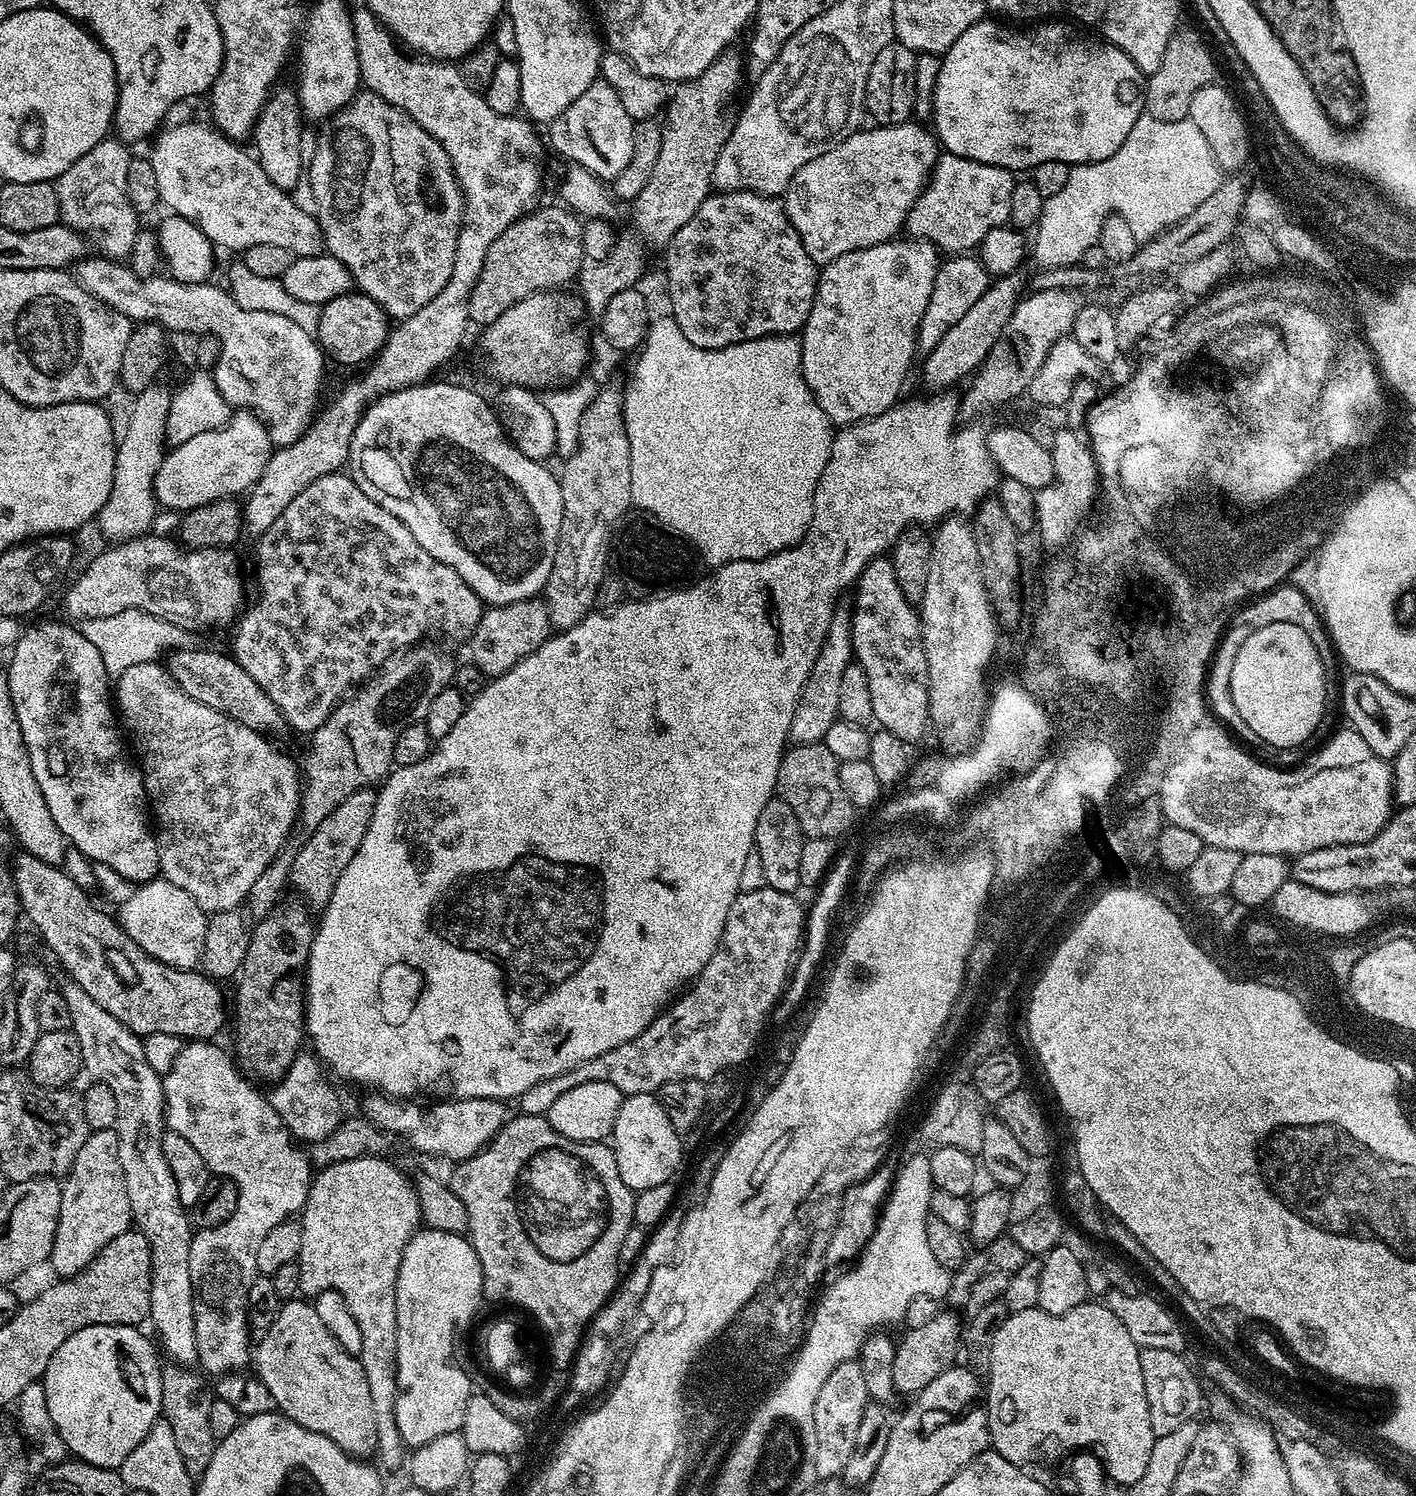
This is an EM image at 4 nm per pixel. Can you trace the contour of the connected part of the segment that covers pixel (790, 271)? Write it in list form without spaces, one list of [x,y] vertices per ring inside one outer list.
[[[717,191],[706,197],[697,212],[700,220],[692,224],[692,232],[696,232],[700,260],[704,256],[720,256],[720,248],[724,252],[732,248],[732,264],[720,260],[720,292],[712,292],[712,308],[704,316],[704,344],[721,344],[725,348],[743,340],[799,333],[816,297],[818,265],[806,254],[806,246],[802,246],[802,238],[798,238],[798,230],[794,230],[783,203],[761,192]]]

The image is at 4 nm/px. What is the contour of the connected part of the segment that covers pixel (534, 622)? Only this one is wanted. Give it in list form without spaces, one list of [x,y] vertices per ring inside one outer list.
[[[533,598],[485,607],[483,614],[480,615],[478,626],[470,637],[471,663],[476,664],[478,670],[484,672],[485,677],[495,678],[510,670],[518,662],[522,662],[522,658],[526,658],[534,650],[538,650],[538,646],[548,641],[552,631],[548,605],[543,599]]]

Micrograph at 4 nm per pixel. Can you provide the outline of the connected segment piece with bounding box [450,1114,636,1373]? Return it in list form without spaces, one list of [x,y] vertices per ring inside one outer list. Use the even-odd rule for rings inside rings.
[[[516,1114],[516,1115],[513,1115],[513,1116],[514,1116],[514,1118],[513,1118],[513,1120],[512,1120],[512,1117],[511,1117],[511,1118],[508,1118],[508,1119],[505,1119],[505,1122],[504,1122],[504,1125],[502,1125],[502,1126],[501,1126],[501,1127],[500,1127],[500,1129],[499,1129],[499,1130],[498,1130],[498,1134],[497,1134],[497,1135],[496,1135],[496,1136],[495,1136],[495,1137],[494,1137],[494,1138],[493,1138],[493,1139],[492,1139],[492,1141],[490,1141],[490,1142],[489,1142],[489,1143],[488,1143],[488,1144],[487,1144],[487,1146],[485,1146],[485,1148],[484,1148],[484,1149],[483,1149],[483,1150],[482,1150],[482,1151],[481,1151],[481,1152],[479,1152],[479,1153],[478,1153],[478,1154],[474,1154],[474,1155],[473,1155],[473,1156],[471,1156],[471,1157],[470,1157],[470,1158],[466,1158],[466,1159],[465,1159],[465,1160],[461,1160],[461,1161],[459,1161],[459,1163],[457,1163],[457,1164],[456,1164],[456,1165],[455,1165],[455,1167],[453,1167],[453,1168],[456,1168],[456,1169],[454,1169],[454,1170],[453,1170],[453,1172],[452,1172],[452,1180],[451,1180],[451,1179],[450,1179],[450,1186],[451,1186],[451,1188],[452,1188],[452,1189],[453,1189],[453,1190],[454,1190],[454,1194],[458,1194],[458,1199],[459,1199],[459,1200],[460,1200],[460,1201],[462,1201],[462,1206],[466,1206],[466,1216],[467,1216],[467,1218],[468,1218],[468,1231],[467,1231],[467,1233],[466,1233],[466,1235],[467,1235],[467,1237],[468,1237],[468,1239],[469,1239],[469,1240],[471,1240],[471,1241],[472,1241],[472,1249],[473,1249],[473,1250],[474,1250],[474,1251],[476,1251],[476,1253],[477,1253],[477,1254],[478,1254],[478,1262],[479,1262],[479,1263],[480,1263],[480,1265],[481,1265],[481,1266],[482,1266],[482,1278],[483,1278],[483,1279],[484,1279],[484,1296],[485,1296],[485,1297],[487,1297],[487,1299],[489,1299],[489,1298],[490,1298],[490,1299],[492,1299],[492,1300],[505,1300],[505,1302],[506,1302],[506,1303],[508,1303],[508,1304],[517,1304],[517,1306],[518,1306],[518,1307],[520,1307],[520,1308],[525,1308],[525,1310],[526,1310],[526,1311],[528,1311],[528,1312],[529,1312],[529,1314],[530,1314],[530,1315],[532,1315],[532,1316],[533,1316],[533,1318],[534,1318],[534,1319],[536,1319],[536,1320],[537,1320],[537,1322],[538,1322],[538,1323],[540,1323],[540,1324],[541,1324],[541,1326],[542,1326],[542,1327],[544,1327],[544,1332],[545,1332],[545,1334],[546,1334],[546,1335],[548,1335],[548,1340],[549,1340],[549,1342],[550,1342],[550,1343],[552,1343],[552,1364],[553,1364],[553,1366],[554,1366],[554,1367],[556,1367],[556,1368],[557,1368],[557,1370],[558,1370],[558,1371],[560,1371],[560,1372],[564,1372],[564,1373],[567,1373],[567,1372],[568,1372],[568,1371],[569,1371],[569,1369],[571,1369],[571,1366],[572,1366],[572,1362],[573,1362],[573,1360],[574,1360],[574,1358],[575,1358],[575,1356],[576,1356],[576,1352],[577,1352],[577,1351],[579,1351],[579,1349],[580,1349],[580,1342],[581,1342],[581,1340],[582,1340],[582,1339],[583,1339],[583,1337],[584,1337],[584,1335],[585,1335],[585,1329],[586,1329],[586,1328],[587,1328],[587,1327],[588,1327],[588,1325],[589,1325],[589,1324],[590,1324],[590,1323],[591,1323],[591,1322],[592,1322],[592,1320],[593,1320],[593,1319],[595,1319],[595,1317],[596,1317],[596,1313],[597,1313],[597,1312],[599,1312],[599,1310],[600,1310],[600,1309],[601,1309],[601,1308],[603,1308],[603,1307],[604,1307],[604,1305],[606,1305],[606,1304],[608,1304],[608,1303],[609,1303],[609,1301],[611,1301],[611,1300],[612,1300],[612,1299],[613,1299],[613,1297],[612,1297],[612,1291],[614,1291],[614,1290],[615,1290],[615,1292],[616,1292],[616,1291],[617,1291],[617,1288],[618,1288],[618,1285],[619,1285],[619,1284],[620,1284],[620,1283],[621,1283],[621,1280],[622,1280],[622,1265],[621,1265],[621,1262],[620,1262],[620,1258],[619,1258],[619,1254],[620,1254],[620,1253],[621,1253],[621,1249],[622,1249],[622,1242],[624,1242],[624,1241],[625,1241],[625,1237],[626,1237],[626,1234],[627,1234],[627,1233],[629,1233],[629,1231],[630,1231],[630,1229],[631,1229],[631,1228],[633,1228],[633,1226],[634,1226],[634,1225],[635,1225],[635,1224],[636,1224],[636,1219],[635,1219],[635,1218],[634,1218],[634,1202],[635,1202],[635,1201],[636,1201],[636,1193],[635,1193],[635,1192],[632,1192],[632,1191],[631,1191],[631,1190],[630,1190],[630,1186],[626,1186],[626,1182],[622,1182],[622,1178],[621,1178],[621,1177],[620,1177],[620,1175],[619,1175],[619,1174],[618,1174],[618,1158],[614,1158],[614,1150],[613,1150],[613,1149],[612,1149],[612,1145],[611,1145],[611,1143],[608,1143],[608,1142],[601,1142],[601,1141],[599,1141],[599,1140],[591,1140],[591,1141],[590,1141],[590,1142],[575,1142],[575,1143],[570,1143],[570,1142],[569,1142],[569,1141],[567,1141],[567,1140],[565,1140],[565,1139],[563,1139],[563,1138],[562,1138],[562,1137],[561,1137],[561,1136],[560,1136],[560,1135],[559,1135],[559,1134],[558,1134],[558,1130],[554,1130],[554,1126],[550,1126],[550,1122],[549,1122],[549,1121],[548,1121],[548,1118],[547,1118],[547,1116],[521,1116],[521,1115],[519,1115],[519,1114]],[[608,1196],[612,1196],[612,1224],[606,1224],[606,1222],[610,1222],[610,1206],[608,1206]],[[596,1240],[598,1240],[598,1242],[600,1242],[600,1244],[596,1244],[596,1248],[592,1248],[592,1252],[588,1252],[588,1256],[584,1256],[584,1260],[582,1260],[582,1258],[580,1258],[580,1252],[584,1252],[584,1250],[586,1250],[586,1248],[588,1248],[588,1246],[590,1246],[590,1244],[594,1244],[594,1242],[596,1242]],[[542,1250],[544,1250],[544,1252],[546,1252],[546,1254],[548,1254],[548,1256],[546,1256],[546,1258],[548,1258],[548,1260],[550,1260],[550,1262],[576,1262],[576,1264],[548,1264],[548,1260],[543,1260],[543,1259],[542,1259],[542,1258],[541,1258],[541,1257],[540,1257],[540,1256],[536,1256],[536,1252],[542,1252]]]

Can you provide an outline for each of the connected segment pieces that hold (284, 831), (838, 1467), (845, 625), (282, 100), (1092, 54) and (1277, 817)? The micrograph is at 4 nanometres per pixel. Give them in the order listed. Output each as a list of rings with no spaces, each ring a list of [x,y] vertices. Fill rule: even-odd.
[[[160,662],[131,666],[128,670],[123,671],[121,676],[114,680],[114,704],[118,709],[123,731],[130,737],[130,744],[134,752],[134,747],[136,747],[135,755],[138,757],[138,767],[144,773],[144,789],[148,791],[150,812],[154,817],[156,842],[160,845],[160,871],[163,879],[174,882],[174,886],[182,886],[182,890],[186,890],[186,894],[190,894],[190,898],[194,898],[194,902],[198,902],[198,906],[205,914],[239,909],[248,899],[250,886],[254,886],[254,882],[258,882],[258,878],[262,878],[266,866],[270,866],[270,862],[279,854],[288,840],[292,829],[297,827],[302,791],[302,772],[298,764],[296,768],[295,762],[286,753],[279,752],[268,741],[271,739],[265,733],[255,732],[253,728],[238,722],[233,716],[222,714],[218,710],[206,706],[201,700],[190,698],[190,694],[186,694],[173,682],[167,667]]]
[[[859,1359],[843,1360],[830,1370],[813,1404],[815,1439],[818,1441],[814,1470],[819,1479],[830,1480],[843,1473],[846,1462],[850,1462],[850,1454],[854,1454],[858,1426],[862,1426],[862,1414],[869,1403]]]
[[[840,606],[832,616],[828,636],[824,639],[822,650],[814,662],[814,670],[810,670],[810,678],[794,710],[794,722],[790,724],[788,735],[792,744],[819,744],[823,741],[826,730],[830,730],[830,726],[840,715],[838,690],[842,687],[842,674],[846,674],[846,666],[853,663],[853,660],[852,613],[847,607],[844,609],[844,606]]]
[[[273,87],[256,120],[254,155],[262,170],[266,170],[266,178],[270,178],[270,182],[274,182],[274,186],[278,186],[283,192],[291,193],[306,176],[306,162],[302,158],[302,138],[306,134],[306,128],[297,89],[280,87]]]
[[[985,18],[974,26],[970,26],[970,30],[966,30],[966,34],[962,34],[962,38],[958,38],[958,42],[954,42],[954,46],[950,46],[948,51],[943,53],[940,69],[936,75],[936,89],[932,91],[931,119],[936,120],[934,132],[945,153],[961,156],[964,160],[998,166],[1013,174],[1024,174],[1037,168],[1042,162],[1057,160],[1069,166],[1102,162],[1102,158],[1110,158],[1110,154],[1114,154],[1114,150],[1118,150],[1118,146],[1126,142],[1130,130],[1134,130],[1134,122],[1138,122],[1138,118],[1145,115],[1146,112],[1145,73],[1141,72],[1140,67],[1115,44],[1107,43],[1100,38],[1096,38],[1096,41],[1091,44],[1090,41],[1083,40],[1071,28],[1073,27],[1071,23],[1068,23],[1069,25],[1052,23],[1056,22],[1041,23],[1044,25],[1034,29],[1033,32],[1015,32],[1014,29],[1007,28],[1004,24],[995,24],[991,18]]]
[[[1210,730],[1197,734],[1182,754],[1180,764],[1172,767],[1171,778],[1166,782],[1162,804],[1167,823],[1198,834],[1209,848],[1234,850],[1245,856],[1278,854],[1295,858],[1322,847],[1366,843],[1379,834],[1394,815],[1392,764],[1374,754],[1361,733],[1340,731],[1333,731],[1325,739],[1329,740],[1324,748],[1318,749],[1309,760],[1307,757],[1299,766],[1287,770],[1255,760],[1235,744],[1231,735],[1221,738],[1220,732]]]

